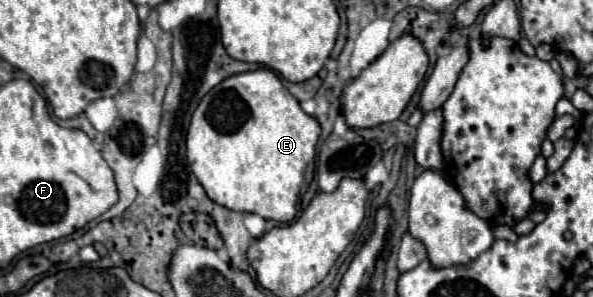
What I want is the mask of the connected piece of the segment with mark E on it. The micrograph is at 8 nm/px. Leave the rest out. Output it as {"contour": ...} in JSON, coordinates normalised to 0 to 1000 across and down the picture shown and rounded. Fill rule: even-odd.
{"contour":[[[452,229],[395,249],[374,269],[337,337],[314,451],[314,525],[324,586],[334,599],[351,667],[395,714],[428,714],[449,741],[489,747],[499,727],[499,673],[513,626],[516,579],[531,579],[533,485],[540,418],[519,391],[503,337],[476,290]]]}

